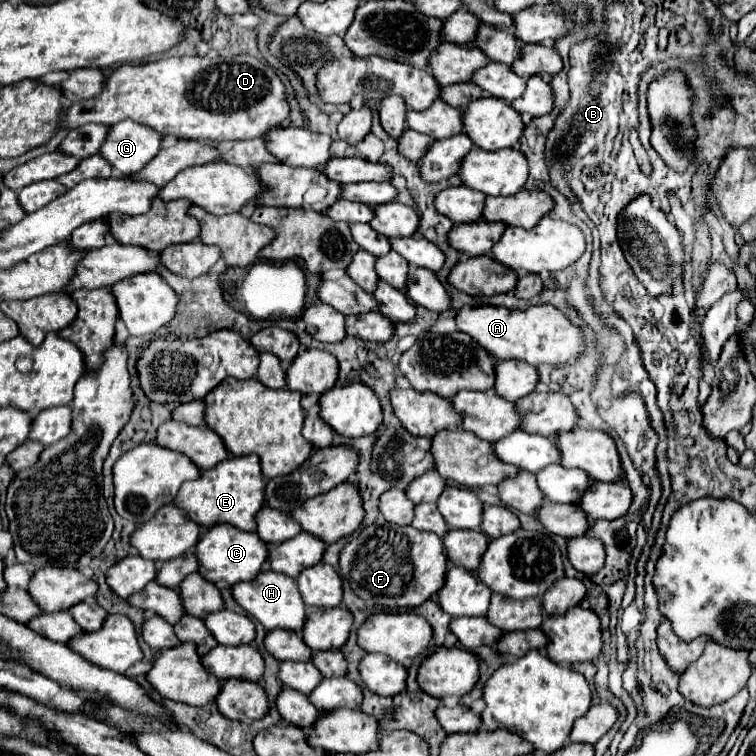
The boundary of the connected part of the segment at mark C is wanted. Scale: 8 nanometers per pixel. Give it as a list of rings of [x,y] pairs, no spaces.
[[[224,523],[204,531],[200,535],[196,551],[200,561],[200,575],[212,583],[226,581],[228,585],[236,585],[242,581],[252,581],[252,577],[256,577],[262,571],[264,563],[268,561],[268,543],[260,541],[258,533],[232,529],[232,525]]]

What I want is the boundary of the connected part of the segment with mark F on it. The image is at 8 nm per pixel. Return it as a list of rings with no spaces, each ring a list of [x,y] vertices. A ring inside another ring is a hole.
[[[368,525],[340,553],[340,575],[348,579],[354,593],[366,603],[386,609],[422,605],[444,587],[446,571],[448,559],[444,557],[442,539],[412,525]]]

